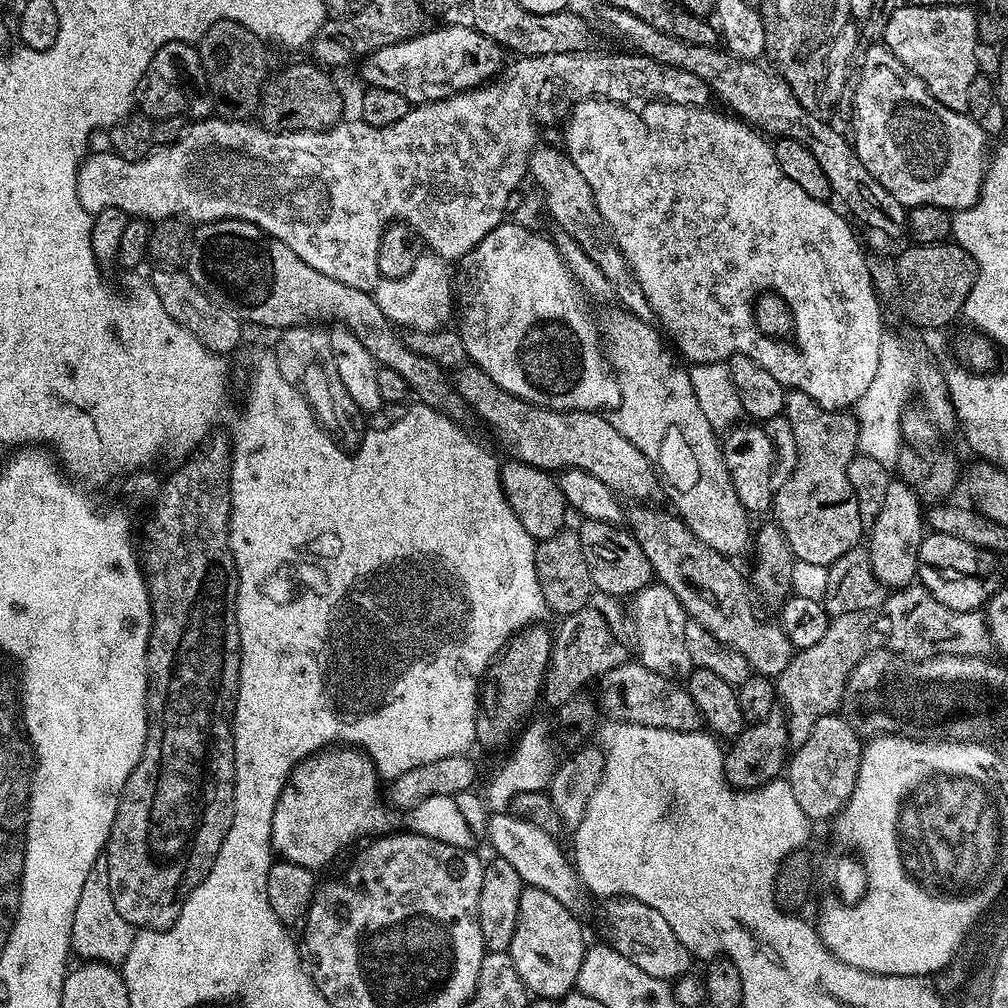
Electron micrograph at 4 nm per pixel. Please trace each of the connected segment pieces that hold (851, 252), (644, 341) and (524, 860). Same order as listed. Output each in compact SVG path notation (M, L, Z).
M597 98L577 103L567 113L568 125L564 128L564 144L562 143L562 148L567 153L569 159L574 162L574 166L578 166L578 170L582 170L582 178L586 178L587 184L590 185L590 190L594 190L594 202L598 206L605 224L608 225L612 233L612 239L616 247L620 249L620 253L626 258L626 262L630 266L630 270L634 274L638 286L642 286L642 294L646 294L646 302L650 302L653 317L657 321L660 319L661 325L659 324L659 327L666 333L667 339L674 345L675 351L685 361L692 364L719 364L727 361L730 356L746 354L750 358L754 358L754 362L758 362L758 366L762 366L762 370L770 370L770 374L774 374L774 378L778 378L778 382L782 382L784 389L793 392L804 392L814 403L823 408L835 408L837 410L851 409L860 401L862 394L866 394L866 389L869 388L870 382L874 382L874 374L878 374L878 350L882 346L882 334L886 330L886 324L880 321L882 301L876 295L876 291L872 285L870 270L868 269L868 256L866 252L860 249L860 244L856 241L856 236L852 233L851 226L831 208L833 206L831 203L819 200L818 198L810 198L810 194L806 194L806 190L802 190L802 186L798 186L795 182L790 182L790 178L786 178L782 174L782 166L778 166L775 147L759 131L753 130L735 115L725 114L723 111L721 111L722 113L711 112L711 107L708 106L692 107L690 105L657 102L645 103L643 108L644 112L631 112L633 110L631 107Z
M616 310L602 324L606 355L620 387L620 404L614 410L614 423L622 438L634 442L634 446L638 446L638 450L642 450L642 454L652 463L660 478L663 495L668 495L675 515L684 521L694 538L698 538L698 542L706 542L710 550L718 550L724 556L737 558L744 551L749 551L754 540L753 529L748 529L750 513L742 506L742 502L738 502L738 494L734 494L734 482L730 482L730 474L726 470L724 449L718 439L717 429L710 426L706 414L702 414L702 409L698 407L694 386L690 386L688 368L666 343L665 337L655 327L652 329L652 326L649 321L639 320L637 316L623 310Z
M507 810L493 812L487 817L486 836L492 843L492 852L510 862L510 865L518 870L527 887L546 890L546 894L558 898L558 902L562 902L562 906L566 906L571 912L581 911L580 899L586 896L586 889L580 882L580 876L576 873L569 853L560 849L557 837L553 833L530 822L522 822L522 818L513 816L511 811Z

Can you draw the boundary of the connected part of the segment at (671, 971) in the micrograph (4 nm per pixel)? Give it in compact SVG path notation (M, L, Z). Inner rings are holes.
M612 898L605 904L608 905L604 908L604 920L612 935L610 943L618 950L618 954L630 958L634 966L646 970L646 974L654 978L675 982L689 975L691 968L688 967L694 964L694 957L686 950L686 946L682 946L682 942L678 942L678 934L670 930L666 918L662 918L658 910L631 898Z

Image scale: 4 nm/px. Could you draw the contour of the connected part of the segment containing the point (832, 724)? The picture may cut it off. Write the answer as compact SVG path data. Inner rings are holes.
M833 714L814 722L810 738L798 745L786 764L786 779L790 790L794 790L794 798L798 806L802 806L802 814L806 814L809 821L831 821L840 815L844 803L854 790L861 751L862 737L853 728L851 719Z

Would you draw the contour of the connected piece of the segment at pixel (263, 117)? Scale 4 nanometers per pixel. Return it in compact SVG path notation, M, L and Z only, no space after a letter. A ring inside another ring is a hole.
M292 64L265 83L258 109L258 124L268 132L327 132L341 123L344 100L321 65Z

